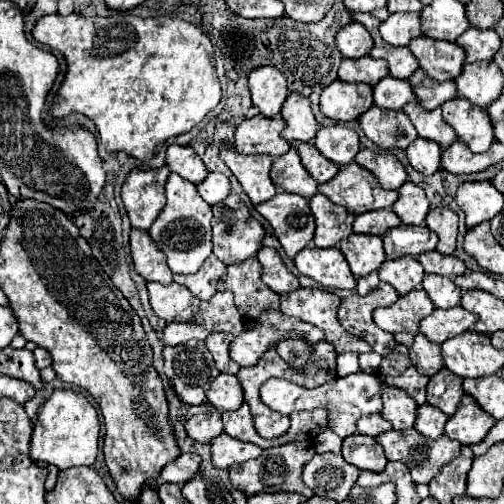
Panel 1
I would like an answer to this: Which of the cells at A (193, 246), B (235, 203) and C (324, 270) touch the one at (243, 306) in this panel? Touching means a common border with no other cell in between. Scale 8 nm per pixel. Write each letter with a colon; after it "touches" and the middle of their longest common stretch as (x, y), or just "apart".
A: apart
B: touches (242, 261)
C: apart

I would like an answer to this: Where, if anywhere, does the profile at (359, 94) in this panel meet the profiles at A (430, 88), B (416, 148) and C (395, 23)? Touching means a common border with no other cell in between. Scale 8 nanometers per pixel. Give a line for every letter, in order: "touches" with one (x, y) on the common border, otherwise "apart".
A: apart
B: apart
C: apart

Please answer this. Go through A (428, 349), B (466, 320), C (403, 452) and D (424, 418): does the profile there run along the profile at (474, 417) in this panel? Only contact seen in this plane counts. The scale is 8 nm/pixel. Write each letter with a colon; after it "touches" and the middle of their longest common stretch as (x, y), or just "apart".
A: apart
B: apart
C: touches (453, 439)
D: touches (445, 424)

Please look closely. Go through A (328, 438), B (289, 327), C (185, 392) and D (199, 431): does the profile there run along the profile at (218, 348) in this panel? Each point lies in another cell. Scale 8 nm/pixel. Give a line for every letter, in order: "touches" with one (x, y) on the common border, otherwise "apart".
A: apart
B: touches (229, 354)
C: touches (212, 357)
D: apart

